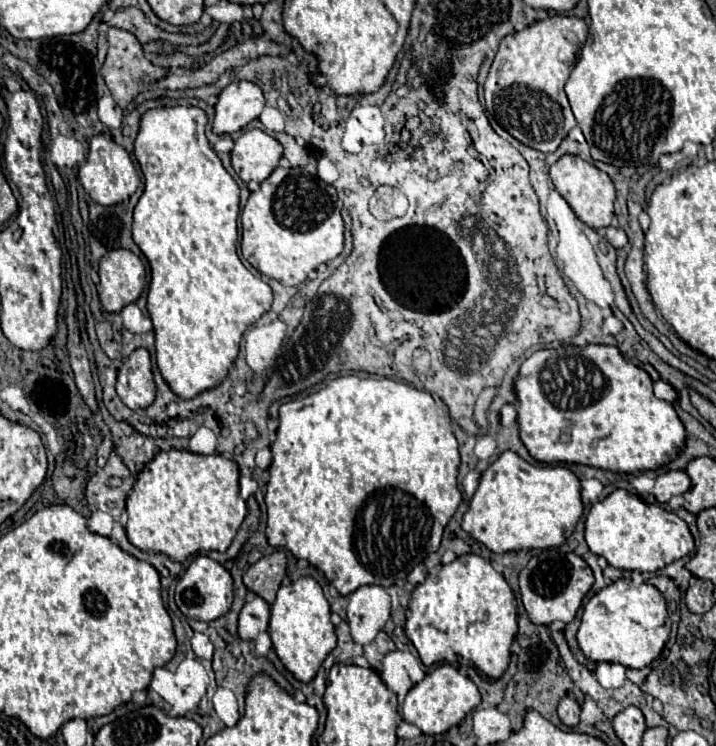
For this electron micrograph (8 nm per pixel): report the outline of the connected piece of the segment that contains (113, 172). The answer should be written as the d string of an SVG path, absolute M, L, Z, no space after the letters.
M105 134L91 138L89 156L87 156L85 164L79 168L79 180L81 180L83 188L87 190L87 194L91 196L91 200L101 206L111 206L111 204L129 200L129 196L135 194L135 190L139 186L139 174L133 166L131 156L127 154L127 150L123 146L115 144L113 138L105 136Z

